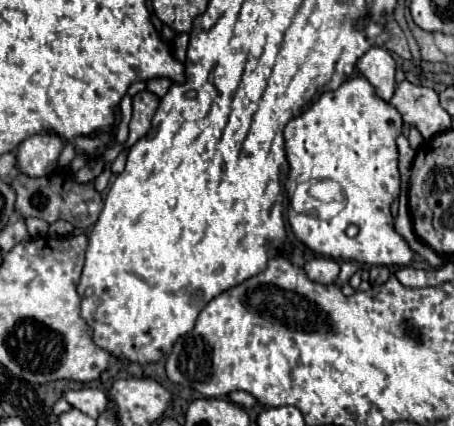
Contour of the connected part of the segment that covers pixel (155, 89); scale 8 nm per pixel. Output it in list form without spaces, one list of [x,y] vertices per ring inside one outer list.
[[[151,79],[147,83],[147,91],[155,93],[157,97],[163,97],[169,91],[169,87],[171,87],[171,81],[169,79]]]

